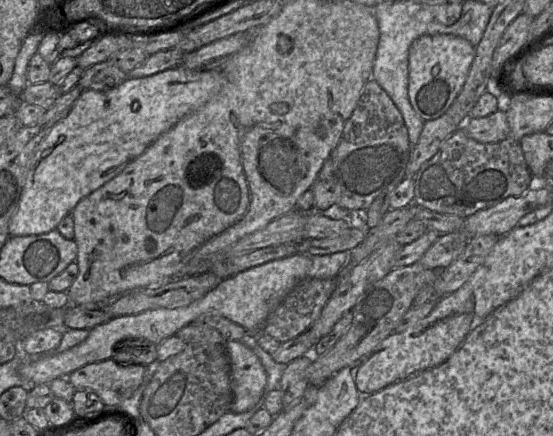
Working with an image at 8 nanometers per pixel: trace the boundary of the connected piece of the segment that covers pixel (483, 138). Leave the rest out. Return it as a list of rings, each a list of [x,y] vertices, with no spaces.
[[[504,109],[482,118],[469,117],[459,128],[480,143],[497,143],[509,138],[510,129]]]

